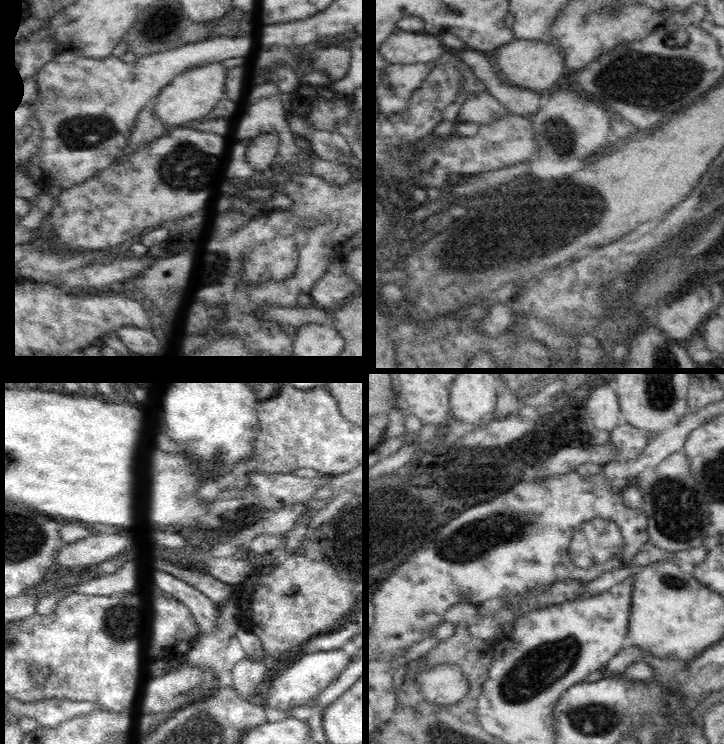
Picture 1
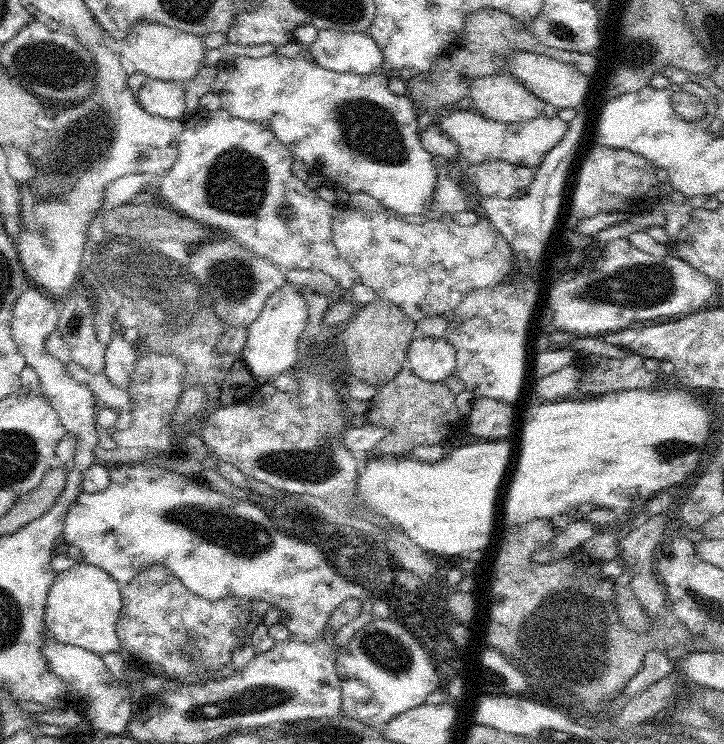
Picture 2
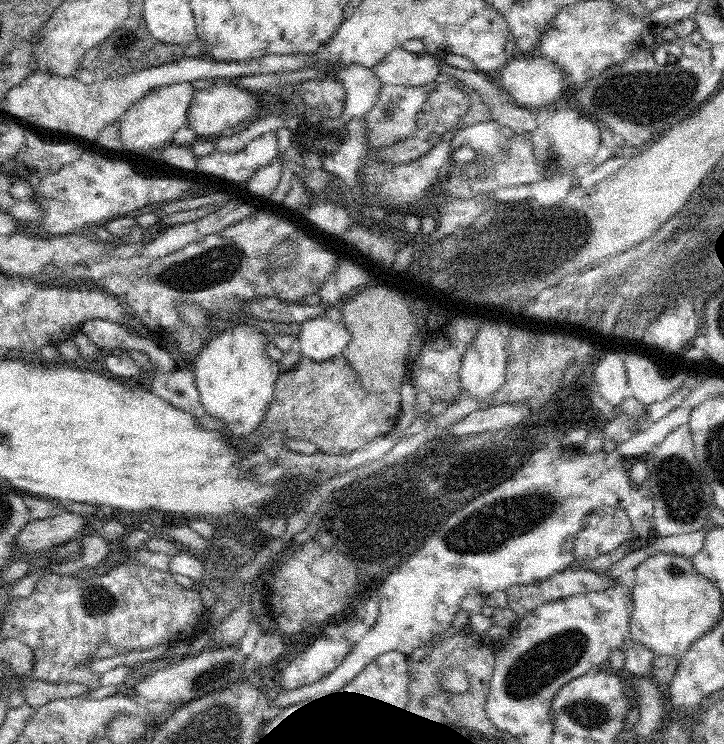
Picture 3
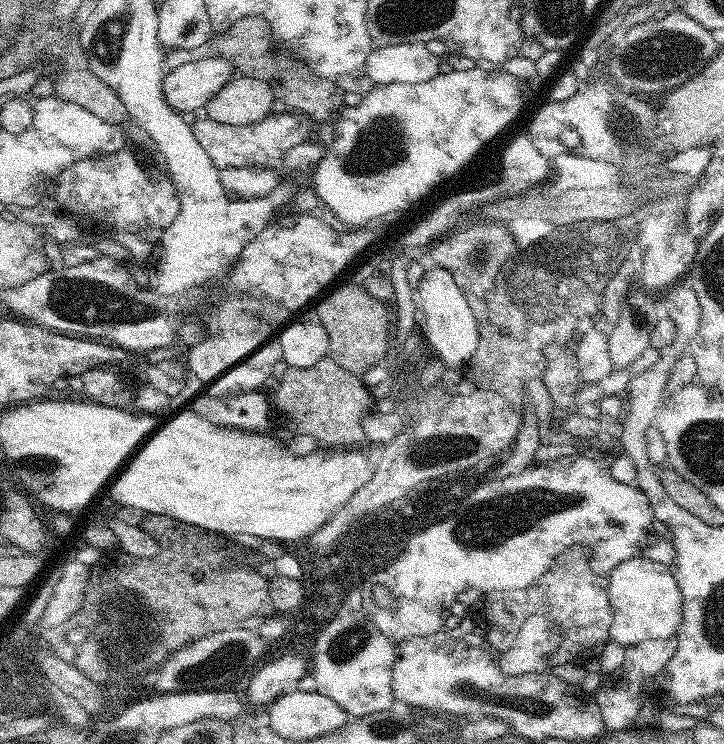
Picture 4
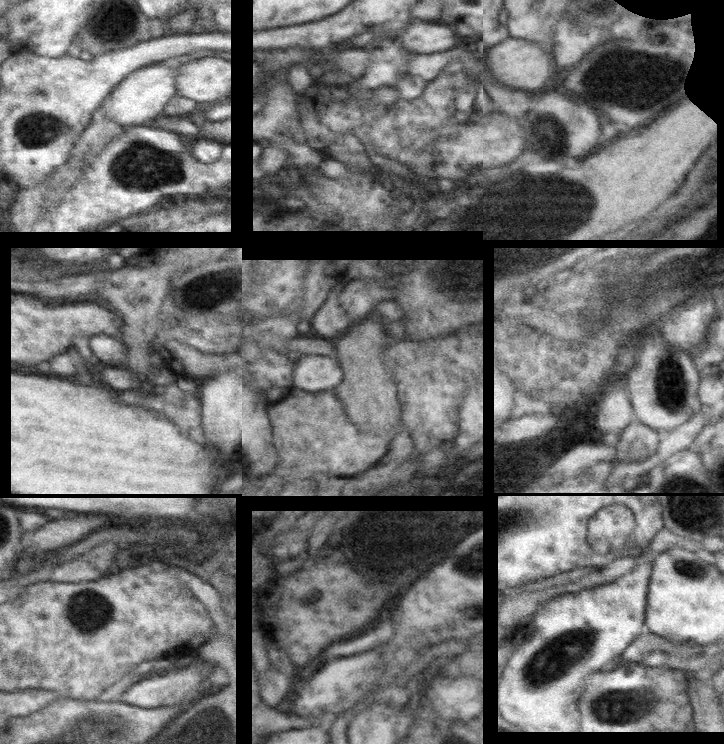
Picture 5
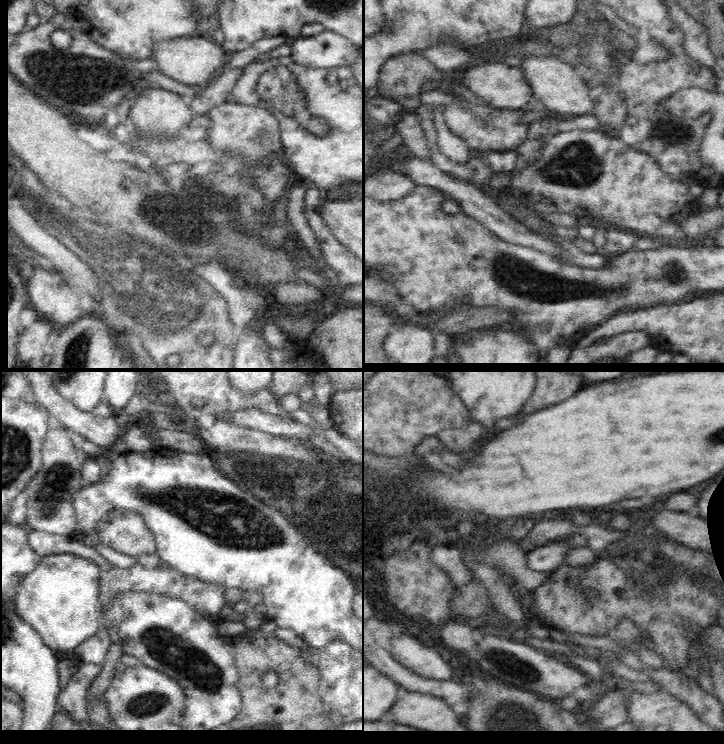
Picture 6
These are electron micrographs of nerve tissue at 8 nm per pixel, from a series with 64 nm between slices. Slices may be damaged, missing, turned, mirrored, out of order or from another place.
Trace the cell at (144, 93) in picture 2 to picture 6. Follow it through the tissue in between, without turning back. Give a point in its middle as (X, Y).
(157, 113)

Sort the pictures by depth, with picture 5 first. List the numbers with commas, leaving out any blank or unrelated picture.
5, 1, 3, 6, 4, 2

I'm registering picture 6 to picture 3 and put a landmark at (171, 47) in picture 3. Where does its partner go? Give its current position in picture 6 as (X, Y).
(551, 29)

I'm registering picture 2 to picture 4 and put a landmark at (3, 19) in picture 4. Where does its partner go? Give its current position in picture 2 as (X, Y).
(693, 10)

